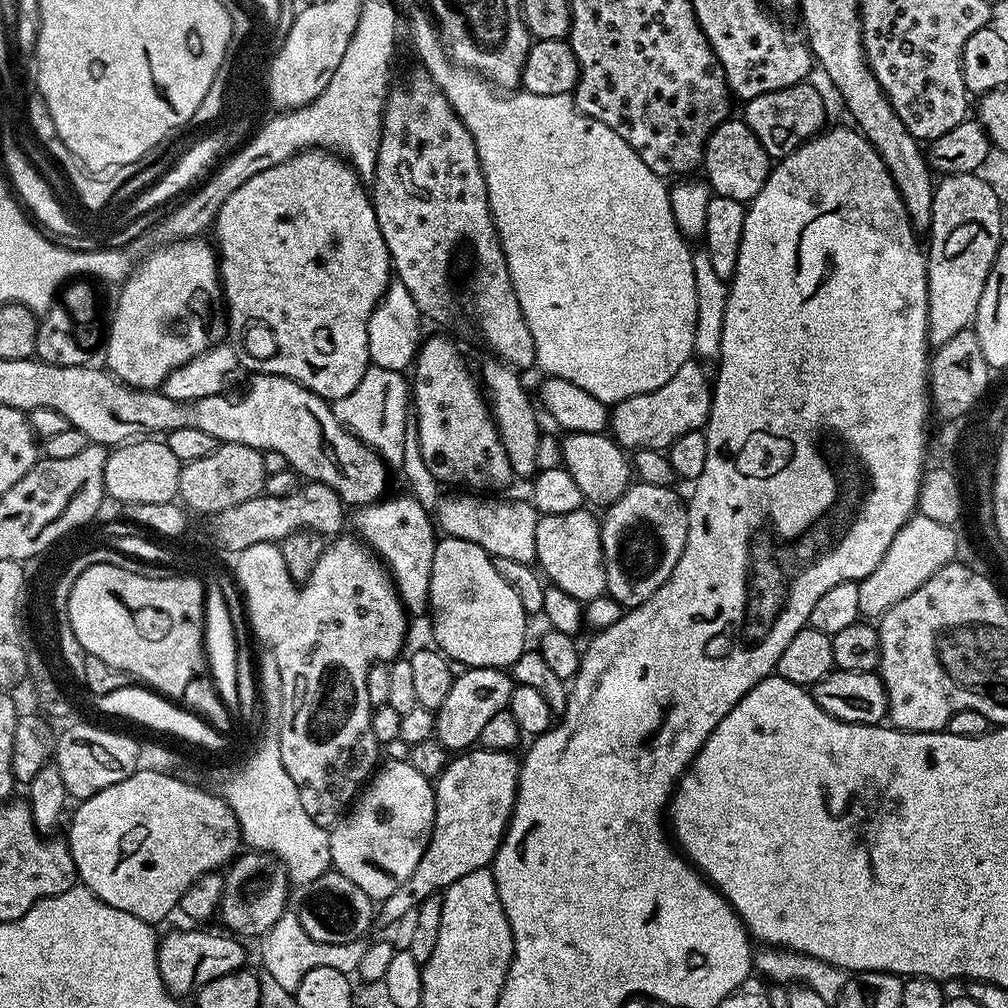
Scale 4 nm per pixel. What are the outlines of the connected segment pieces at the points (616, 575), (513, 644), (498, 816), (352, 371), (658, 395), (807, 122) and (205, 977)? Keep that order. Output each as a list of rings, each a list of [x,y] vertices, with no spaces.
[[[636,482],[624,491],[618,502],[603,509],[599,517],[606,566],[606,592],[625,610],[636,608],[651,598],[672,577],[674,566],[678,566],[678,558],[682,558],[688,533],[688,510],[685,501],[680,501],[674,493],[672,488]]]
[[[453,536],[437,539],[434,562],[430,570],[428,602],[430,613],[432,612],[432,632],[437,640],[435,643],[449,661],[469,668],[507,669],[526,651],[524,635],[528,632],[529,617],[524,611],[518,594],[514,594],[506,578],[498,574],[495,559],[488,555],[482,545]]]
[[[477,747],[475,750],[464,750],[453,755],[447,761],[444,771],[435,778],[436,817],[432,827],[432,837],[428,839],[422,858],[418,858],[418,866],[414,866],[414,874],[378,904],[378,920],[388,926],[395,926],[402,914],[411,908],[417,909],[426,898],[443,893],[458,878],[466,874],[474,874],[474,870],[482,870],[491,865],[492,859],[500,851],[500,843],[508,829],[508,823],[516,801],[516,780],[520,777],[520,760],[512,752],[495,752],[489,748]]]
[[[310,148],[292,157],[291,160],[287,160],[284,164],[274,166],[270,170],[262,170],[262,174],[254,174],[254,178],[242,182],[242,186],[238,186],[238,190],[234,190],[234,194],[230,194],[230,198],[226,198],[226,202],[222,202],[222,206],[218,210],[218,214],[214,221],[214,233],[216,232],[214,244],[218,249],[218,267],[220,269],[220,278],[222,281],[222,300],[226,305],[226,332],[236,352],[240,355],[239,367],[244,370],[249,368],[249,373],[252,374],[265,372],[266,374],[278,374],[279,376],[285,376],[291,380],[296,380],[299,384],[306,386],[314,394],[318,394],[322,399],[329,402],[339,402],[342,398],[346,398],[346,394],[350,394],[350,390],[354,390],[354,386],[358,386],[358,382],[362,382],[362,374],[366,374],[366,370],[370,367],[370,361],[368,359],[368,324],[374,318],[376,303],[382,299],[384,291],[387,290],[394,276],[392,259],[388,257],[388,247],[382,238],[382,230],[378,230],[378,218],[374,214],[374,206],[372,205],[365,185],[363,188],[360,184],[363,183],[361,177],[357,176],[355,169],[350,167],[347,163],[344,163],[337,155],[334,155],[328,150]]]
[[[696,358],[682,362],[682,366],[678,366],[678,374],[674,374],[666,386],[658,386],[658,390],[650,390],[646,394],[634,394],[634,398],[619,400],[611,405],[612,439],[625,450],[666,450],[675,440],[682,438],[682,434],[701,431],[707,425],[712,409],[714,387],[709,373],[707,376],[703,367],[705,365]]]
[[[805,82],[782,90],[767,92],[743,105],[742,119],[750,126],[758,142],[762,142],[768,157],[789,156],[793,150],[801,148],[825,127],[824,100],[820,97],[819,90],[811,88],[810,85],[811,83]]]
[[[188,926],[177,932],[168,932],[159,937],[156,945],[158,970],[162,974],[162,982],[168,991],[177,998],[191,997],[199,992],[206,982],[214,982],[214,978],[222,978],[222,974],[239,972],[245,967],[248,956],[239,939],[232,934],[219,936],[216,932],[203,932],[203,927]]]

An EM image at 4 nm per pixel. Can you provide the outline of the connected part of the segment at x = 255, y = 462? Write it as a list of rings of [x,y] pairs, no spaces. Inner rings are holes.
[[[217,443],[206,458],[194,458],[194,462],[181,467],[178,500],[189,513],[201,512],[205,518],[211,518],[222,510],[230,510],[230,506],[242,506],[242,502],[250,502],[250,498],[261,495],[267,478],[264,453],[259,448]]]

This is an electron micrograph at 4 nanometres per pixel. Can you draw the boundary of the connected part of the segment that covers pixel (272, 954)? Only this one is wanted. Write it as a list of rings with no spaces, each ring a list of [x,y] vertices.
[[[288,910],[280,916],[271,930],[264,933],[259,944],[263,971],[274,977],[281,988],[294,994],[298,988],[298,983],[302,982],[307,971],[314,970],[317,966],[331,966],[334,970],[339,970],[349,976],[359,971],[369,941],[362,938],[346,943],[315,942],[314,938],[310,937],[306,930],[303,930],[299,913]]]

